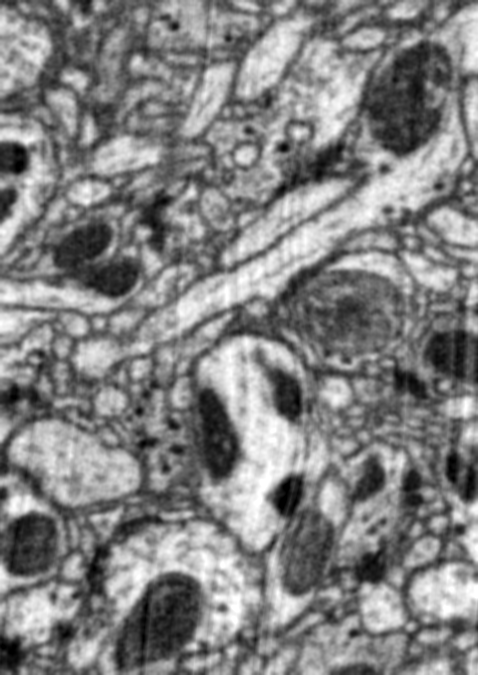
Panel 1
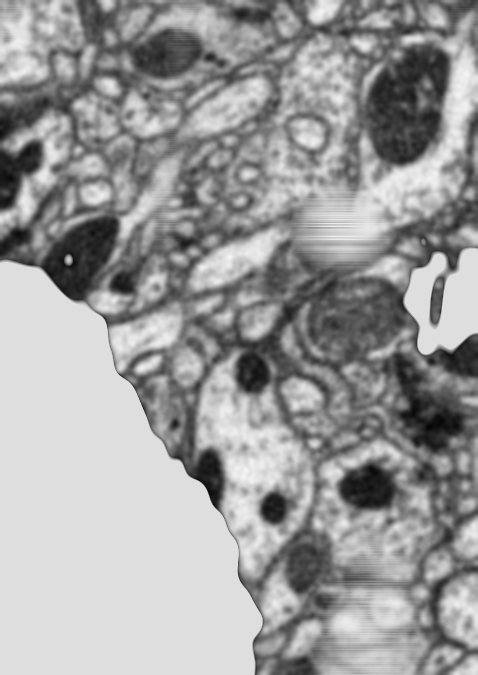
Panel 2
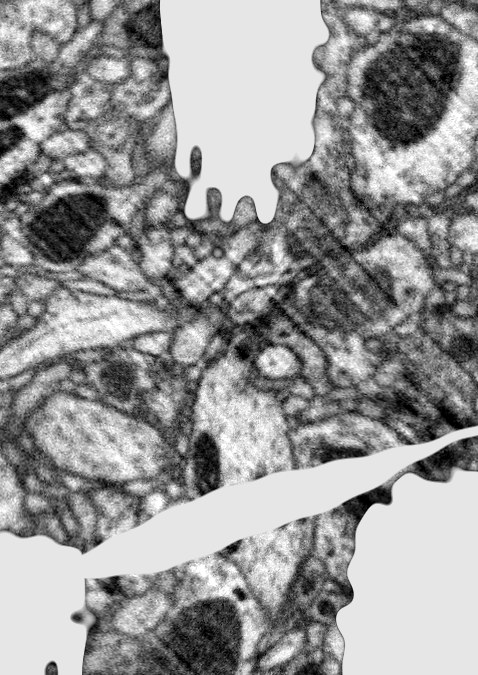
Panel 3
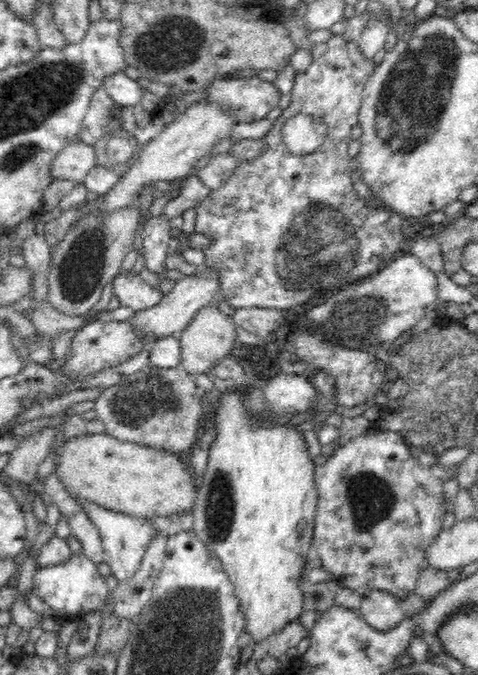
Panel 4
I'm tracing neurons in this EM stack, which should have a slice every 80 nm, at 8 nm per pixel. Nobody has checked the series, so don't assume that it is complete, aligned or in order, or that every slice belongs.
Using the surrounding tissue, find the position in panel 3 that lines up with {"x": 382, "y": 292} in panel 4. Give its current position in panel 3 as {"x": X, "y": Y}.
{"x": 379, "y": 271}

